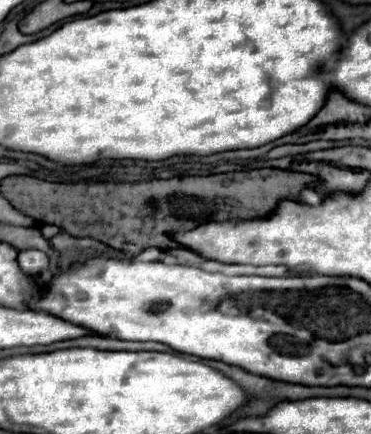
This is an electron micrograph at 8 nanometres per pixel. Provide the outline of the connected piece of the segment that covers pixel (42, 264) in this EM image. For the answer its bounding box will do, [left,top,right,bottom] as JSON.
[18,248,50,278]

